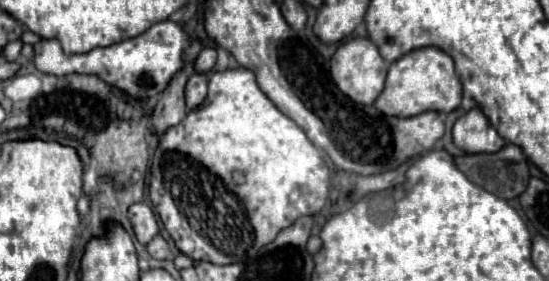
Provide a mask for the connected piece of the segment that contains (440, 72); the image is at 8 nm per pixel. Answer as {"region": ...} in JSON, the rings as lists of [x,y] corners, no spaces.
{"region":[[[423,47],[403,55],[399,61],[391,63],[385,89],[375,101],[375,107],[383,115],[393,117],[411,117],[423,111],[443,111],[451,113],[461,105],[461,81],[455,73],[453,59],[439,51],[437,47]]]}

